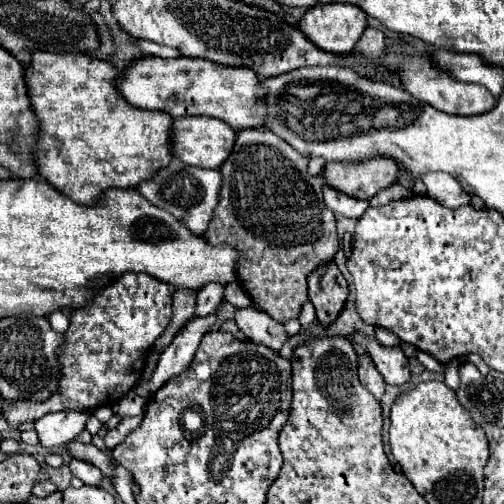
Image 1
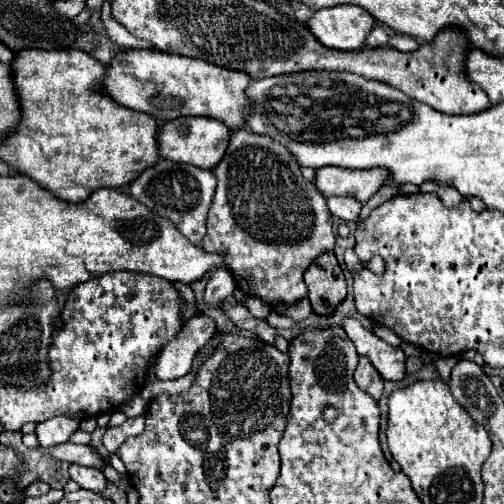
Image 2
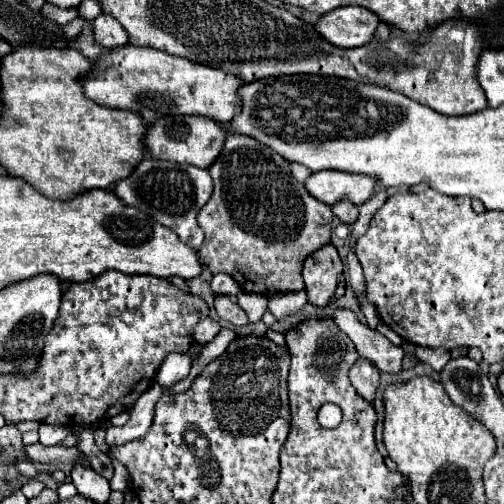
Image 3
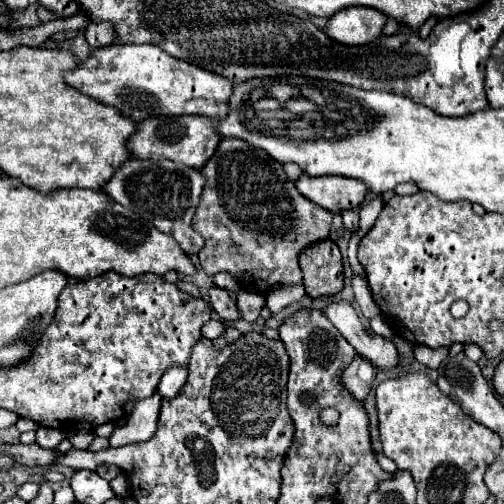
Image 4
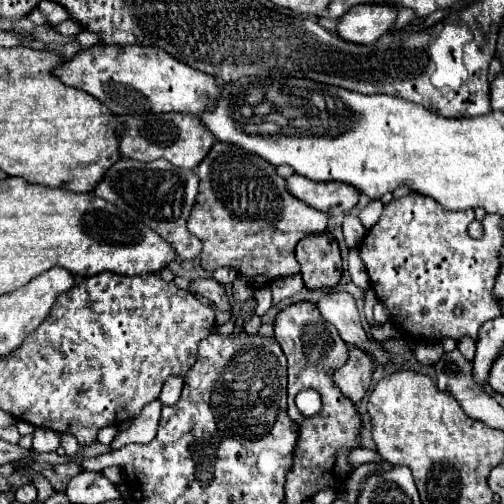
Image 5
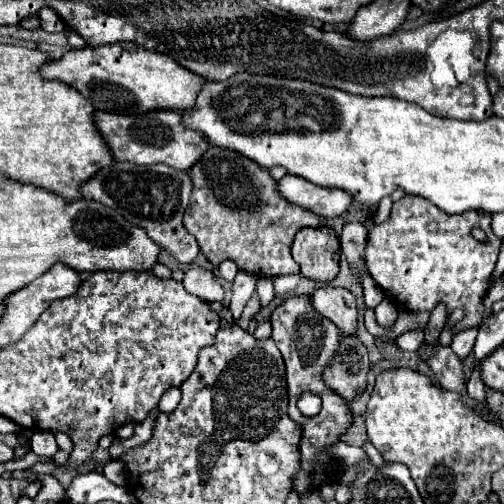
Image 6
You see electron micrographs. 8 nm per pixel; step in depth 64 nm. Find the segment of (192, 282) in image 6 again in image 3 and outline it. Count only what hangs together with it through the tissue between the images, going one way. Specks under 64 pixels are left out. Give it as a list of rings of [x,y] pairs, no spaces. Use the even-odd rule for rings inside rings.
[[[214,296],[214,308],[222,320],[232,322],[234,326],[246,326],[248,324],[244,310],[236,302],[232,302],[228,296]]]

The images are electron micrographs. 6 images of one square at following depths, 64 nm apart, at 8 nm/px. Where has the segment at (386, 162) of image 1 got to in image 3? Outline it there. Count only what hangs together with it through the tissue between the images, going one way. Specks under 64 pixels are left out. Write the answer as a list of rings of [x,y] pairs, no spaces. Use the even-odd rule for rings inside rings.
[[[316,172],[304,182],[310,196],[328,206],[334,206],[336,202],[352,202],[354,206],[360,206],[372,196],[374,186],[376,180],[370,176],[352,176],[346,172]]]

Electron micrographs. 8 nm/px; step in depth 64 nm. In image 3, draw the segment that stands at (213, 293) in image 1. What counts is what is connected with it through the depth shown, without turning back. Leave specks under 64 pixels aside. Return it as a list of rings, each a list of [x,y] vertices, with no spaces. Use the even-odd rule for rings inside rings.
[[[216,274],[212,278],[212,292],[214,294],[228,294],[228,296],[236,296],[240,292],[240,286],[236,284],[236,280],[232,280],[232,276],[228,274]]]

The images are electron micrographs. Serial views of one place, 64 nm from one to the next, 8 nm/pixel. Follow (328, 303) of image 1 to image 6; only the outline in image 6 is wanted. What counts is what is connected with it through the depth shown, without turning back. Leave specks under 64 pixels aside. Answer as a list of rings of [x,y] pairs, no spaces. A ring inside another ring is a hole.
[[[330,226],[304,228],[296,234],[292,256],[300,264],[300,274],[318,282],[330,282],[338,274],[340,240]]]

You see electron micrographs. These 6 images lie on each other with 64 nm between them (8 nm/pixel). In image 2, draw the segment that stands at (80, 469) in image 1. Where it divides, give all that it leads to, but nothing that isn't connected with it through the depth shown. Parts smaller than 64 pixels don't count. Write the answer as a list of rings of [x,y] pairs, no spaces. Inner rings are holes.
[[[72,464],[70,466],[70,478],[82,490],[90,490],[90,492],[96,492],[96,494],[102,494],[108,486],[108,480],[104,478],[104,474],[98,468],[86,468],[86,466]]]

